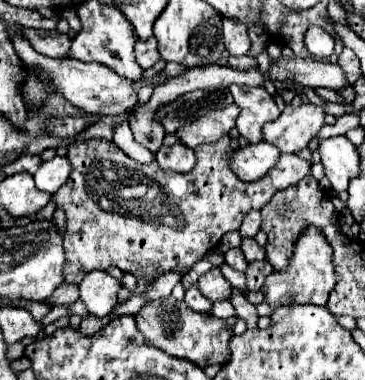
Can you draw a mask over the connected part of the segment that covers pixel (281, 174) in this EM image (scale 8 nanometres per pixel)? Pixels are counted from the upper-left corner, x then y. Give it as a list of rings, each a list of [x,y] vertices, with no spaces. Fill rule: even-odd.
[[[223,136],[213,144],[197,146],[197,164],[187,174],[165,172],[157,164],[137,164],[135,160],[129,160],[129,156],[125,156],[125,152],[117,148],[117,144],[99,138],[71,144],[67,158],[73,166],[73,172],[65,186],[61,186],[59,192],[53,196],[57,206],[63,206],[67,214],[65,282],[79,284],[87,272],[107,270],[109,266],[117,266],[119,270],[129,272],[137,278],[147,278],[147,288],[151,288],[155,280],[167,272],[183,276],[195,266],[195,262],[199,262],[209,250],[217,246],[223,234],[239,230],[241,220],[249,210],[261,210],[275,192],[297,184],[311,170],[311,164],[307,160],[301,160],[297,154],[283,154],[277,162],[277,168],[272,168],[267,176],[254,183],[241,182],[229,166],[229,156],[233,154],[229,142],[231,138]]]

